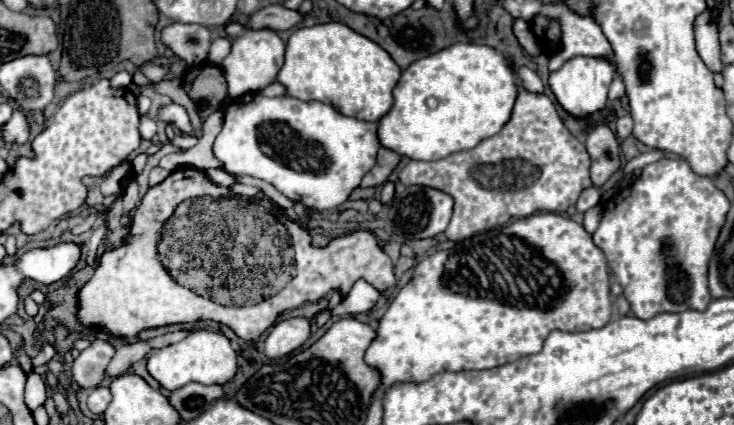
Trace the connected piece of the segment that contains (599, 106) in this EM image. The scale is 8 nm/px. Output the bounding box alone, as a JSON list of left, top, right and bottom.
[550,57,616,119]

